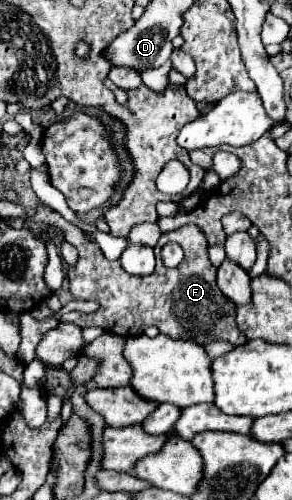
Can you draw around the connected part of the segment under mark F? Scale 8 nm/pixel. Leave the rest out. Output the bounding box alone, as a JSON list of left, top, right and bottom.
[60,222,246,346]

